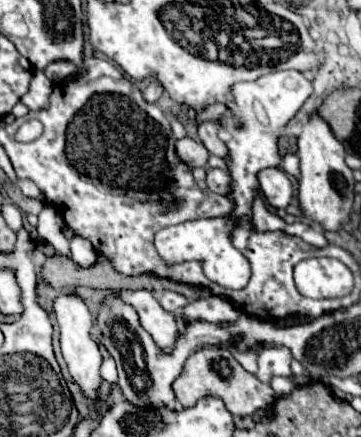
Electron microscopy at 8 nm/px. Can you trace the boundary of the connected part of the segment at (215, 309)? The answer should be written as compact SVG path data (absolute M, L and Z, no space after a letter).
M210 296L200 298L184 306L184 316L188 320L206 320L206 322L224 322L224 320L236 320L240 316L240 310L236 310L228 300L222 296Z

